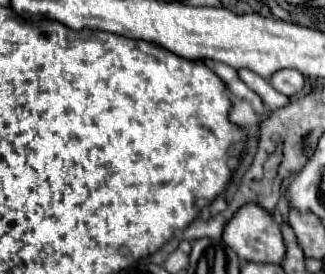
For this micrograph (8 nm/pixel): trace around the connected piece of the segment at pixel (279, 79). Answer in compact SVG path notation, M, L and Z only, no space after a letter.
M279 70L271 76L271 84L275 90L279 90L285 96L295 96L303 90L305 78L297 70Z

